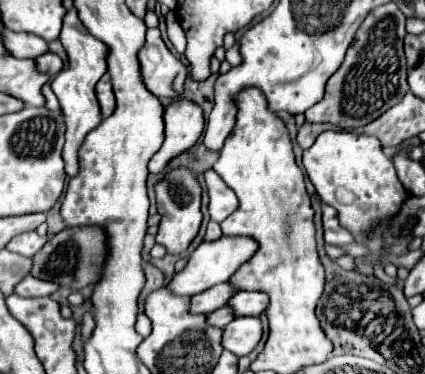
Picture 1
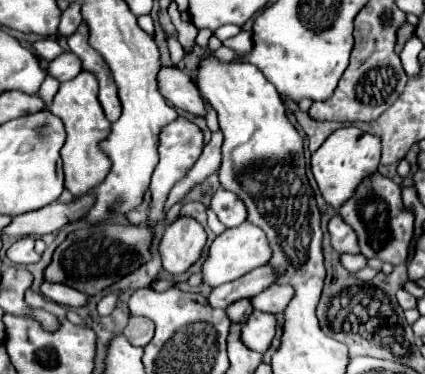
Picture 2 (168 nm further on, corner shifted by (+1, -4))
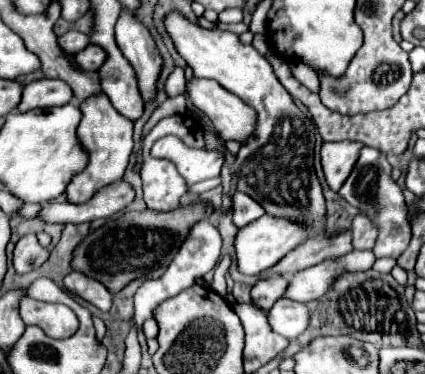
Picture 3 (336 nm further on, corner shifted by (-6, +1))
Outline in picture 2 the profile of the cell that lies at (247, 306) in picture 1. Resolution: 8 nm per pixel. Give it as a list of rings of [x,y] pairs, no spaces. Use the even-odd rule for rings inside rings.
[[[276,284],[276,286],[270,286],[264,292],[256,294],[252,298],[252,306],[254,306],[254,310],[264,310],[264,312],[280,314],[288,306],[288,302],[292,300],[292,294],[294,294],[292,286]]]

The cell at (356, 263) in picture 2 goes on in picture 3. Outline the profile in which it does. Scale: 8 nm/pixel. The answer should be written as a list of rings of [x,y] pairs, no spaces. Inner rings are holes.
[[[345,231],[333,239],[327,237],[327,233],[321,233],[317,237],[309,237],[305,243],[297,245],[293,251],[289,251],[277,265],[273,265],[271,269],[259,273],[259,279],[269,279],[273,275],[283,275],[283,277],[291,277],[293,273],[307,269],[311,265],[317,265],[325,259],[335,259],[335,257],[343,257],[347,253],[353,251],[351,245],[351,233]]]

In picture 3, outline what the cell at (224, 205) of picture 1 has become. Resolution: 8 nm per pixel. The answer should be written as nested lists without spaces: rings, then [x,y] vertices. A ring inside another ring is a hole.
[[[235,193],[233,195],[233,223],[237,225],[237,227],[243,227],[243,225],[247,225],[247,223],[251,223],[251,221],[255,221],[255,219],[259,219],[265,211],[263,211],[263,207],[255,201],[255,199],[251,199],[249,195],[245,195],[245,193]]]

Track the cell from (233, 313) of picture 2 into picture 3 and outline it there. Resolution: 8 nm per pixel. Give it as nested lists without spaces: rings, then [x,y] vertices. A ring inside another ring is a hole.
[[[271,277],[267,281],[257,281],[255,287],[251,287],[251,303],[259,305],[261,311],[271,309],[271,305],[281,299],[283,289],[287,287],[287,277]]]

